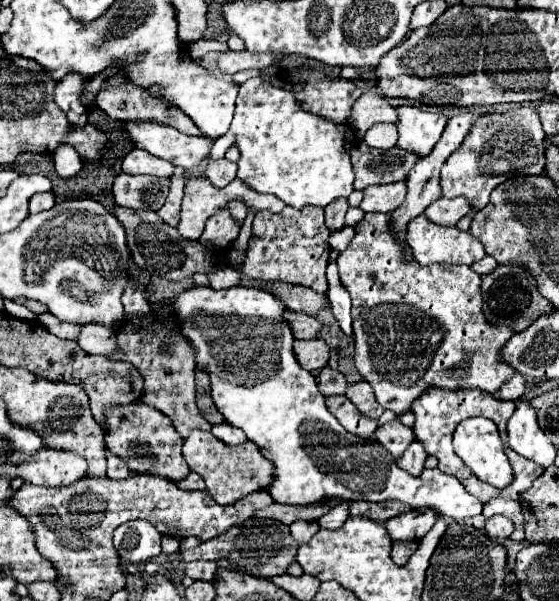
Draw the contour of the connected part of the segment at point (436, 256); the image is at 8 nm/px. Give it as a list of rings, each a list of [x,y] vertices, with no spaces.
[[[418,215],[408,223],[408,245],[414,251],[414,257],[420,265],[432,265],[432,263],[460,263],[460,265],[472,265],[474,261],[480,261],[486,251],[484,245],[472,237],[468,231],[460,231],[456,227],[440,227],[432,223],[426,215]]]

